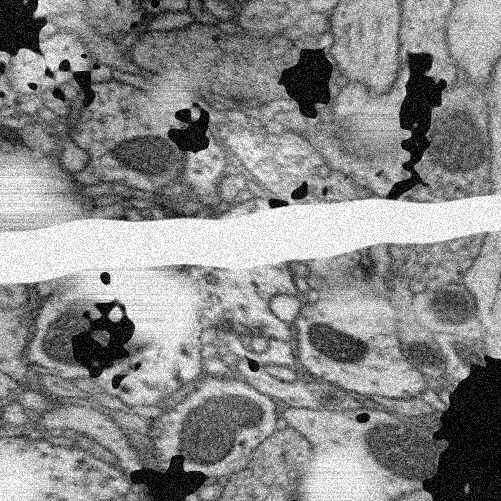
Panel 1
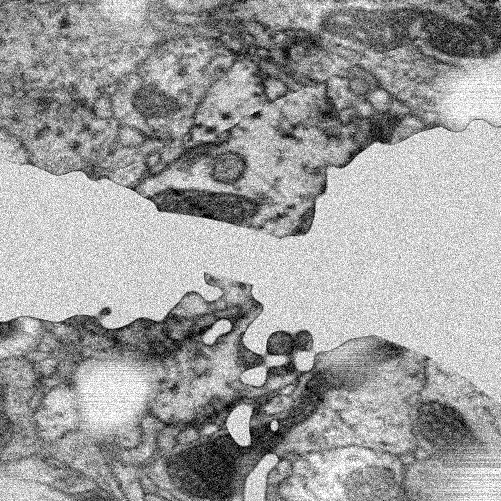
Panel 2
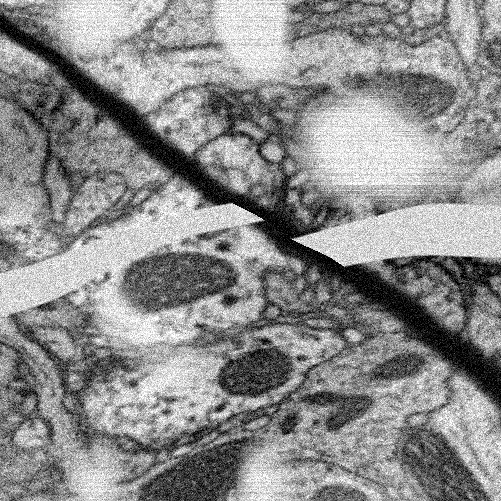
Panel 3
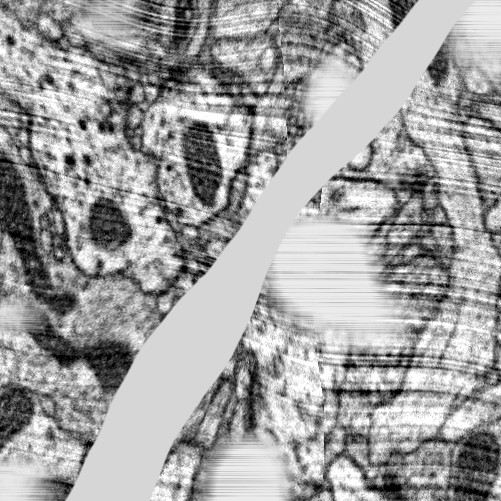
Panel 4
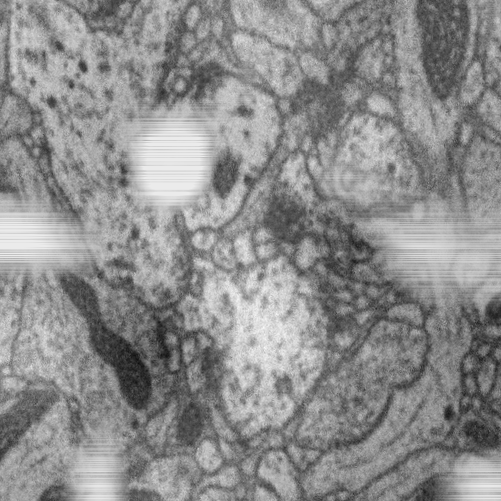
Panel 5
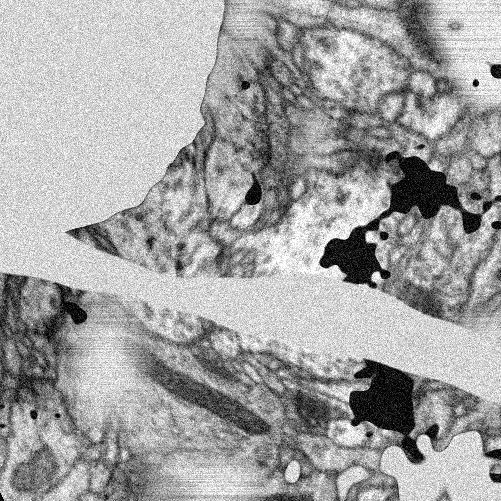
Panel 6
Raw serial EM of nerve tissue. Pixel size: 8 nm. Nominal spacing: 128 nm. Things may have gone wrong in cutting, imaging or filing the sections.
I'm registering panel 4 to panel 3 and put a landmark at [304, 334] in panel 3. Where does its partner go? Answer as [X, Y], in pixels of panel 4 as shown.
[166, 258]

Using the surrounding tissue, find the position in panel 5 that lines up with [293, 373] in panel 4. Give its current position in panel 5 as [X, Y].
[251, 340]

